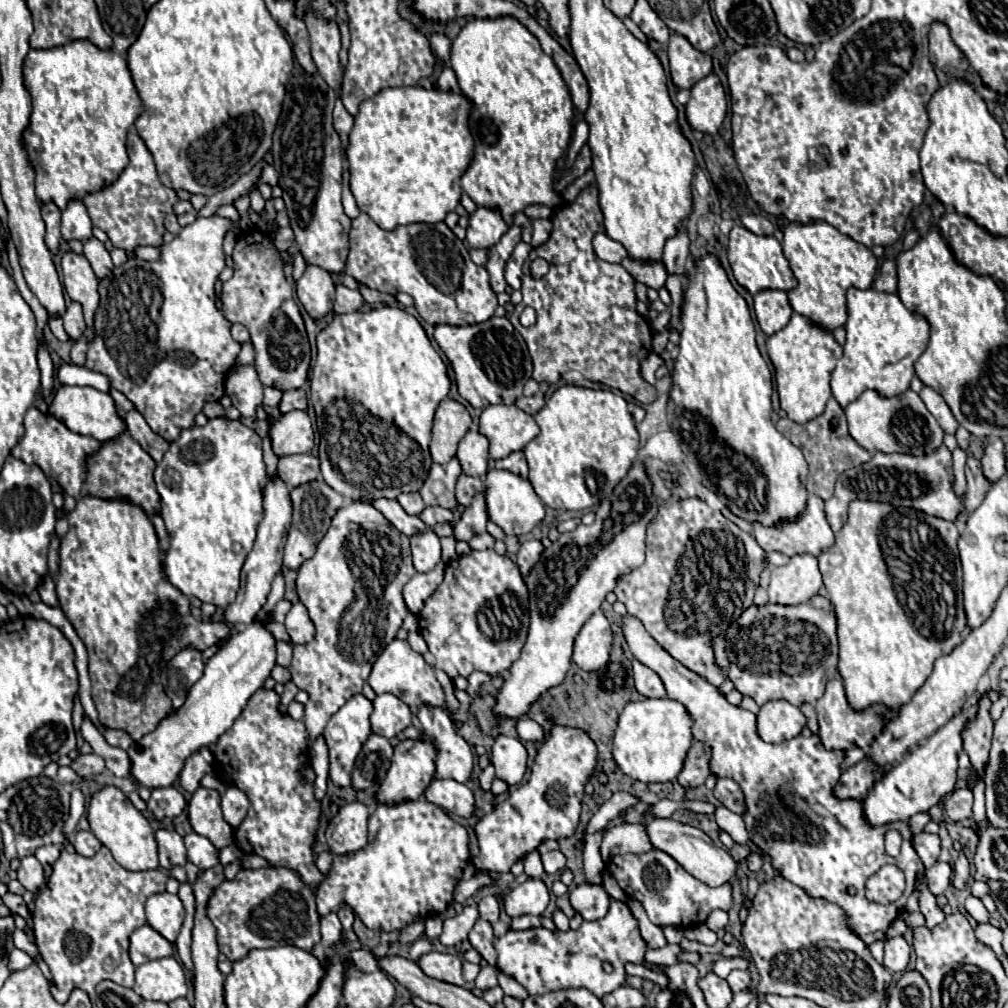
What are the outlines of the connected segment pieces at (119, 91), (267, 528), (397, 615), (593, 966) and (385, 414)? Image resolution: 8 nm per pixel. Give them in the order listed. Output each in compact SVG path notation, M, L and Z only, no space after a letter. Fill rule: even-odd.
M77 39L53 49L29 49L23 67L25 85L33 101L31 123L23 139L35 167L35 193L39 201L55 201L59 209L65 209L71 197L83 199L85 193L113 183L127 167L129 157L125 149L125 135L133 121L141 115L143 103L133 85L127 59L113 49L99 49L87 39Z
M267 475L267 483L263 487L263 509L265 517L257 527L257 539L247 555L247 561L241 571L241 587L237 593L237 599L233 605L225 609L225 619L231 623L251 623L257 615L257 611L265 605L267 595L271 591L271 583L275 575L281 571L281 559L283 559L283 547L287 541L287 531L291 527L291 495L289 487L279 479L279 475Z
M353 501L339 509L327 535L317 545L315 557L299 567L297 595L307 607L317 631L313 641L293 645L293 661L289 665L291 681L301 691L309 693L303 723L311 743L303 751L303 769L311 765L313 741L323 735L323 727L331 715L335 715L351 695L361 693L373 661L395 639L407 615L401 589L413 575L407 537L395 531L395 527L365 501ZM325 597L329 605L323 605Z
M611 899L611 909L605 919L593 923L583 921L577 931L569 929L563 933L547 931L545 927L525 931L509 929L495 941L495 947L499 953L497 969L515 977L531 995L569 987L587 987L597 997L603 997L625 983L623 963L643 963L645 955L645 943L639 935L637 921L625 903L615 899Z
M381 307L381 309L365 311L365 313L355 311L355 313L347 313L347 315L335 315L333 321L317 335L317 363L313 367L313 377L311 377L311 403L315 407L317 427L321 433L319 461L321 461L321 475L325 479L325 483L349 499L359 499L359 497L395 499L403 491L419 491L423 481L427 479L429 467L433 463L431 455L429 455L429 437L431 437L435 409L449 395L449 389L451 389L451 379L447 375L447 365L443 363L441 355L431 345L421 323L407 311L403 311L399 307Z

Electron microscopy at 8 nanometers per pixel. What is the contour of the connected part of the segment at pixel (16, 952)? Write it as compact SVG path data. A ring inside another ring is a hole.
M13 949L11 955L9 955L9 969L11 969L11 971L25 969L25 967L29 967L31 963L33 963L33 959L31 959L25 951L21 951L21 949Z

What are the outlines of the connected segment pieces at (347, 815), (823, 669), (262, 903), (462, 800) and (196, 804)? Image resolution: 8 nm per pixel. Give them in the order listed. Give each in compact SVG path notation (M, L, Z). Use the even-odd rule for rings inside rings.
M353 801L339 809L327 827L327 843L331 853L355 853L367 845L367 817L369 811L363 803Z
M811 597L807 603L795 605L795 607L785 607L785 605L751 605L749 609L743 611L743 615L731 623L731 627L723 633L717 635L713 641L713 653L715 653L715 663L717 667L727 671L727 679L735 685L735 689L741 695L747 695L755 699L759 707L763 707L767 701L773 699L785 699L797 707L803 703L815 703L823 691L825 683L835 677L837 673L837 635L835 635L835 613L831 603L825 597ZM775 623L785 623L785 641L777 637Z
M289 867L241 869L235 879L215 887L207 901L207 917L217 929L219 951L229 961L243 959L255 947L297 945L311 951L321 941L315 893Z
M433 779L423 797L429 803L435 803L459 817L471 817L475 811L473 793L469 791L469 787L453 779Z
M199 787L187 807L193 831L211 839L211 843L215 843L215 849L223 849L233 843L233 827L223 819L219 801L219 791Z

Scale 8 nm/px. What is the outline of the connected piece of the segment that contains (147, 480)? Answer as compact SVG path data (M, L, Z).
M123 433L115 441L101 443L101 451L91 455L87 463L89 463L89 471L87 471L87 493L89 495L105 497L105 499L125 495L129 501L139 505L147 515L153 511L159 511L159 493L153 481L153 471L157 463L151 459L151 455L147 455L139 447L139 443L131 439L131 435Z

